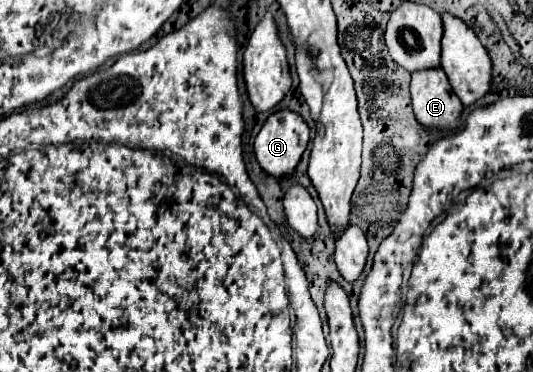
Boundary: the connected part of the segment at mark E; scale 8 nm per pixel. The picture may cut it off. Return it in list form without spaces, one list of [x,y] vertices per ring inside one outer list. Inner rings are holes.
[[[443,69],[413,73],[411,99],[417,123],[427,131],[453,131],[461,127],[463,105],[451,91]]]

